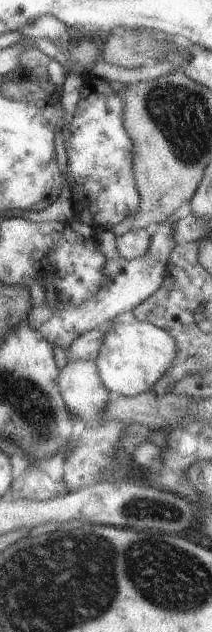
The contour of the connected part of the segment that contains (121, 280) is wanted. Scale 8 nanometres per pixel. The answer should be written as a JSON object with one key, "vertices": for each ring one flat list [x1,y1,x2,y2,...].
{"vertices":[[189,202,180,204,166,220,161,223,154,235,150,237,148,250,140,255,140,258,123,259,120,255,118,258,106,258,104,266,102,266,102,274,104,274,104,284,100,286,100,290,96,294,92,294,90,298,84,300,84,304,78,306,70,306,68,302,60,300,56,297,52,308,48,306,48,302,31,305,25,321,30,328,39,330,42,338,50,343,50,346,59,347,66,351,71,342,76,340,77,336,98,327,104,322,112,320,114,316,124,311,130,311,139,302,148,298,160,284,164,278,164,269,168,264,168,254,174,248,174,238,172,238,172,224,174,222,186,219,190,213]]}

